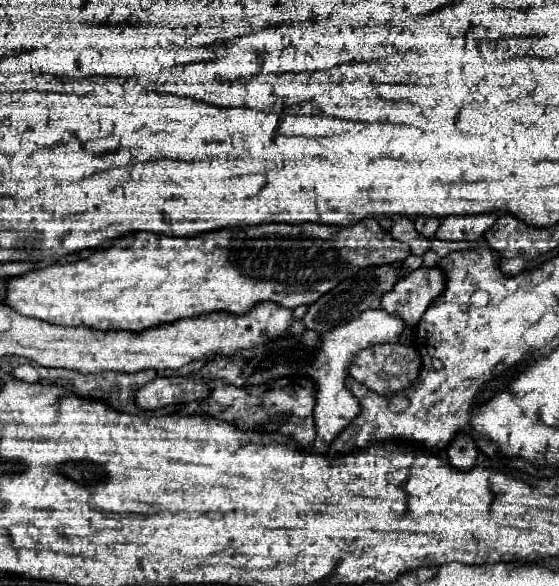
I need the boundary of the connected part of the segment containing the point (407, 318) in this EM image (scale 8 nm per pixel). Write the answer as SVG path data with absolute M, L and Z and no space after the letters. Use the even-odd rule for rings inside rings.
M421 267L401 277L391 291L381 297L381 309L401 317L407 327L415 327L433 297L441 293L443 273L435 267Z

